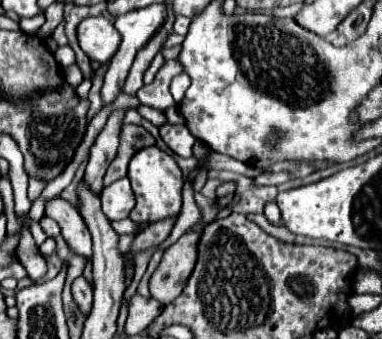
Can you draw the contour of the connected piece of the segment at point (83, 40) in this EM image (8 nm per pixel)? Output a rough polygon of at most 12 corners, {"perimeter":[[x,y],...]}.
{"perimeter":[[85,18],[79,46],[99,64],[119,50],[121,36],[107,18]]}

